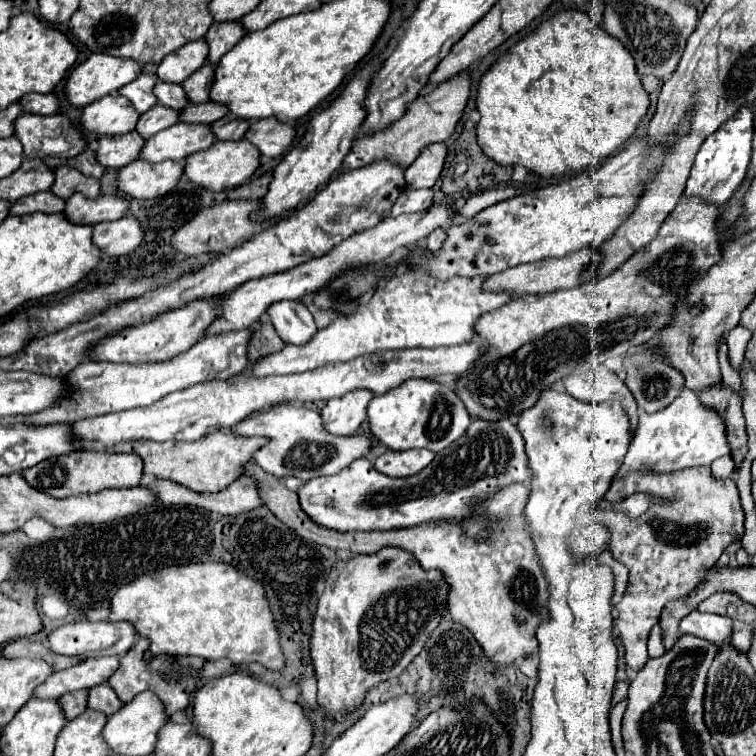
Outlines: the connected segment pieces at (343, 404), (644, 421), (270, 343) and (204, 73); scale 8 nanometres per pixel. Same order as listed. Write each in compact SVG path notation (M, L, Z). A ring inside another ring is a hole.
M351 390L341 398L327 400L321 410L323 424L331 434L351 436L367 420L367 406L371 400L371 390Z
M683 390L681 396L667 408L655 414L641 414L639 426L635 430L635 436L631 440L631 448L627 452L627 458L623 466L617 472L617 478L629 474L629 472L665 472L681 470L685 466L703 466L711 464L719 456L729 454L727 440L723 434L723 420L715 410L707 410L695 392Z
M259 320L259 324L253 330L253 336L249 338L247 358L257 360L261 356L267 356L267 354L273 354L273 352L281 350L283 346L285 346L285 342L279 338L279 334L271 326L271 322L269 320Z
M205 62L197 72L193 72L187 82L183 82L183 90L187 94L187 100L193 102L193 104L199 104L199 102L207 102L207 94L209 94L209 84L211 84L211 74L213 74L215 66Z

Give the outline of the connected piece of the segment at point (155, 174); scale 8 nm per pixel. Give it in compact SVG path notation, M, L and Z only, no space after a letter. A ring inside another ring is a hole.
M135 160L117 170L117 190L137 200L151 200L167 194L183 174L183 162L149 164Z

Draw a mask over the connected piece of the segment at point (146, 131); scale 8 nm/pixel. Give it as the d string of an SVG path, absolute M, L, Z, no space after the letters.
M155 104L151 110L147 110L145 114L139 116L135 132L141 134L143 138L149 138L149 136L153 136L153 134L169 128L169 126L175 124L175 122L179 122L177 110L171 110L171 108L167 108L167 106Z

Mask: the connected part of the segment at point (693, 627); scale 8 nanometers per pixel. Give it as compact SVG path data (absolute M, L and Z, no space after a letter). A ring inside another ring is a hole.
M693 610L685 618L681 618L679 624L681 632L689 632L693 636L707 638L711 642L723 642L723 638L731 634L731 628L733 628L731 618L723 618L717 614L703 614L699 610Z

